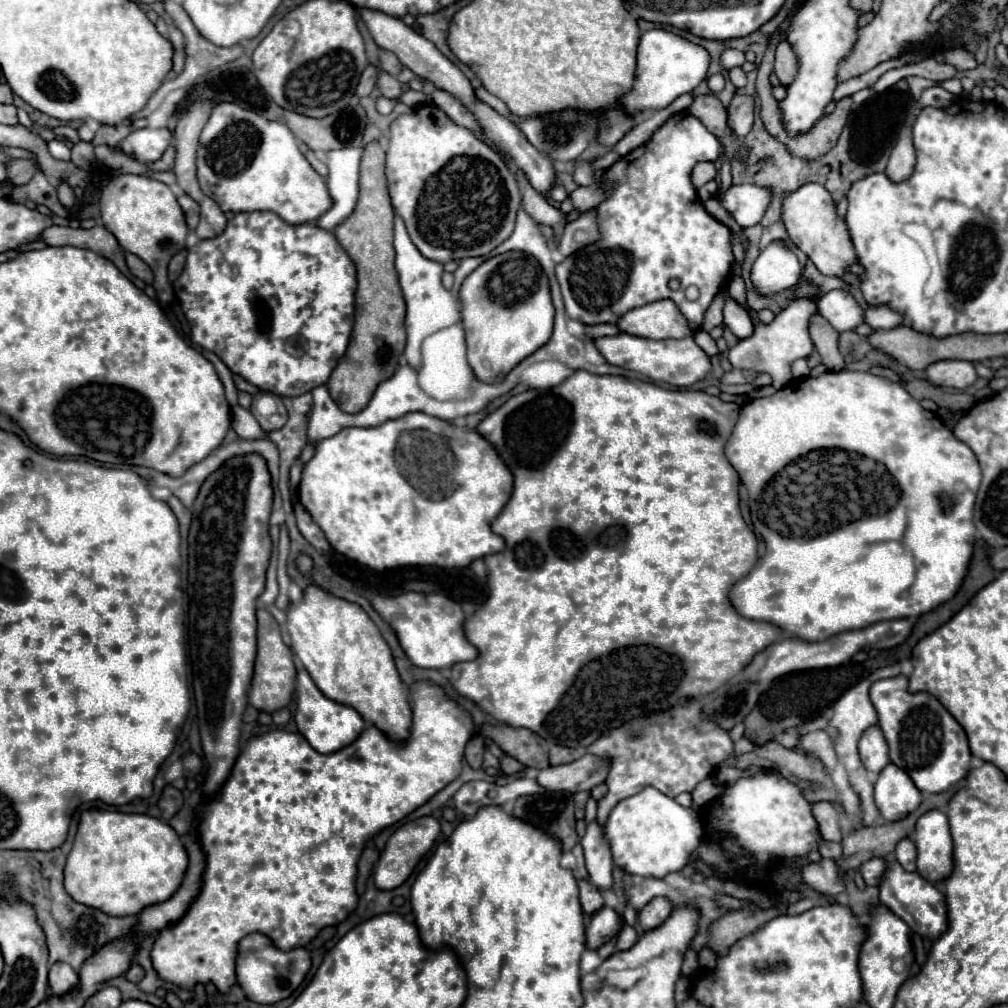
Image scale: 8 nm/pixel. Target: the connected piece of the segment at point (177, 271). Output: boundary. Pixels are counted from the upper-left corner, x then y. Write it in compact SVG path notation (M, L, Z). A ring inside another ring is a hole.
M181 249L177 255L173 255L173 259L169 261L169 279L175 281L181 275L181 269L185 267L185 257L187 257L187 249Z

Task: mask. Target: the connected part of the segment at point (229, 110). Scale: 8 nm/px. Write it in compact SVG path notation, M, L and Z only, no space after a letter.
M233 103L217 105L201 131L197 149L197 179L201 191L207 197L213 197L213 201L223 211L273 211L283 221L299 225L315 221L321 213L325 213L325 209L329 209L329 193L325 189L325 179L317 175L309 161L303 157L293 133L285 125L269 121L265 117L257 117L257 113L249 113Z

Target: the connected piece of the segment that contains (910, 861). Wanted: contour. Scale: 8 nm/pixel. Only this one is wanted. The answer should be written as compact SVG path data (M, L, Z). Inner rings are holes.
M905 837L905 839L901 839L899 843L897 843L897 847L895 847L895 857L897 857L897 861L903 865L903 869L905 871L915 871L917 867L915 867L915 845L913 845L913 841L909 839L909 837Z

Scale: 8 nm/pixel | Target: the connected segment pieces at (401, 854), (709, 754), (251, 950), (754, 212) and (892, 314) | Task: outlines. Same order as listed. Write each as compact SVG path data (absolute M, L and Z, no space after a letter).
M419 817L419 819L409 821L403 827L399 827L389 837L387 847L381 853L381 859L377 861L377 865L373 869L375 885L379 889L395 889L395 887L399 887L413 873L413 869L419 863L419 859L423 859L423 855L431 851L431 847L437 841L439 833L441 833L441 825L439 825L439 821L435 817Z
M687 699L683 705L675 705L667 711L629 719L621 727L591 743L587 753L611 761L609 775L605 779L609 795L599 801L596 817L598 824L604 826L613 805L639 793L643 787L651 785L667 797L677 797L685 791L691 793L701 781L713 777L717 767L733 757L735 749L729 733L705 715L703 701Z
M251 933L239 943L239 955L237 955L237 983L245 991L245 995L255 1003L277 1003L287 999L303 981L311 967L311 957L305 949L293 949L293 951L279 951L271 945L267 937L261 933Z
M731 185L719 195L719 203L739 223L741 229L757 225L761 221L769 199L769 189L755 185Z
M869 307L865 311L865 323L873 329L893 329L901 325L903 317L889 307Z

